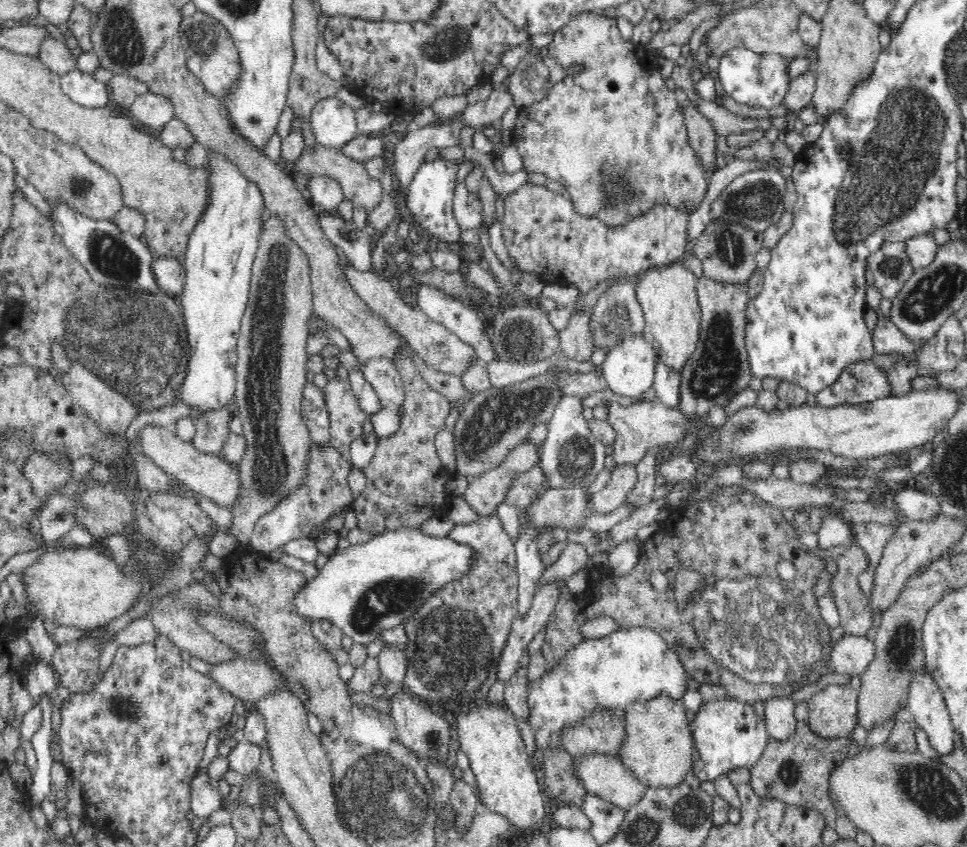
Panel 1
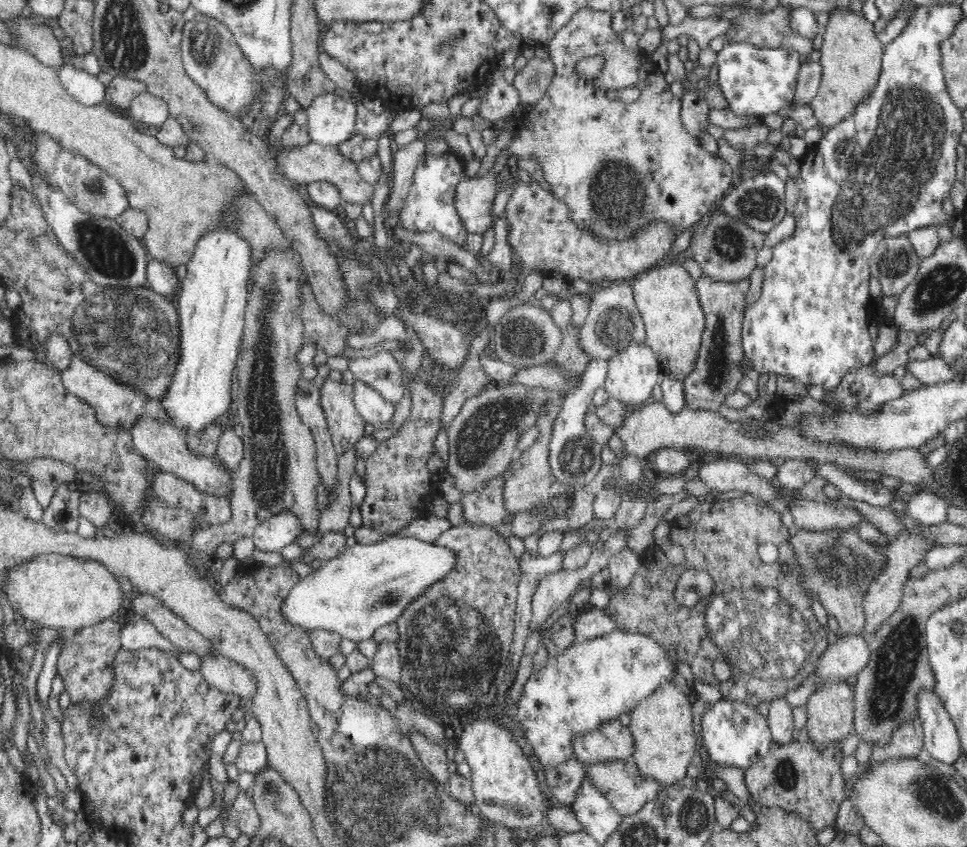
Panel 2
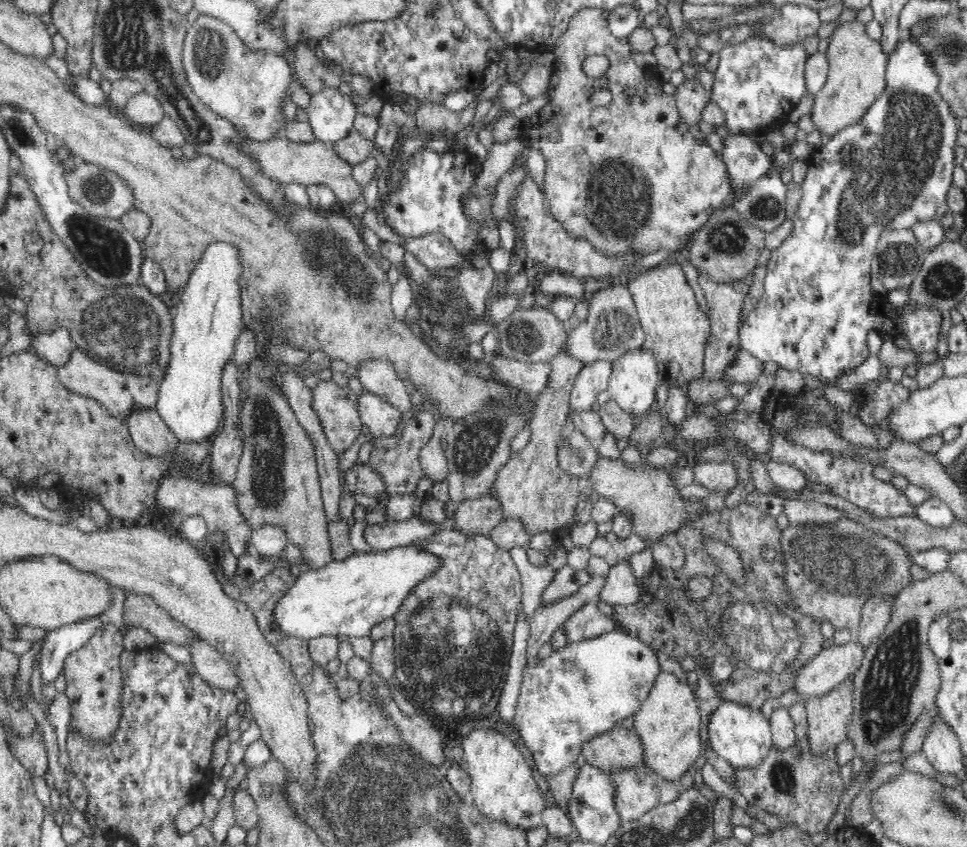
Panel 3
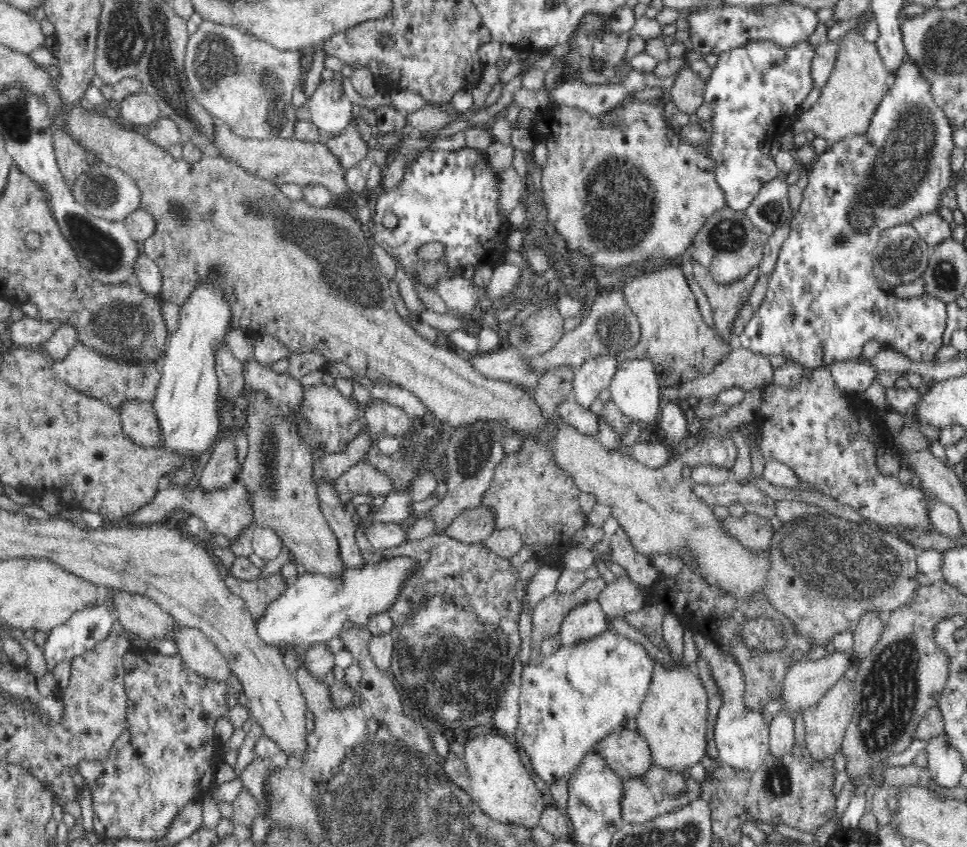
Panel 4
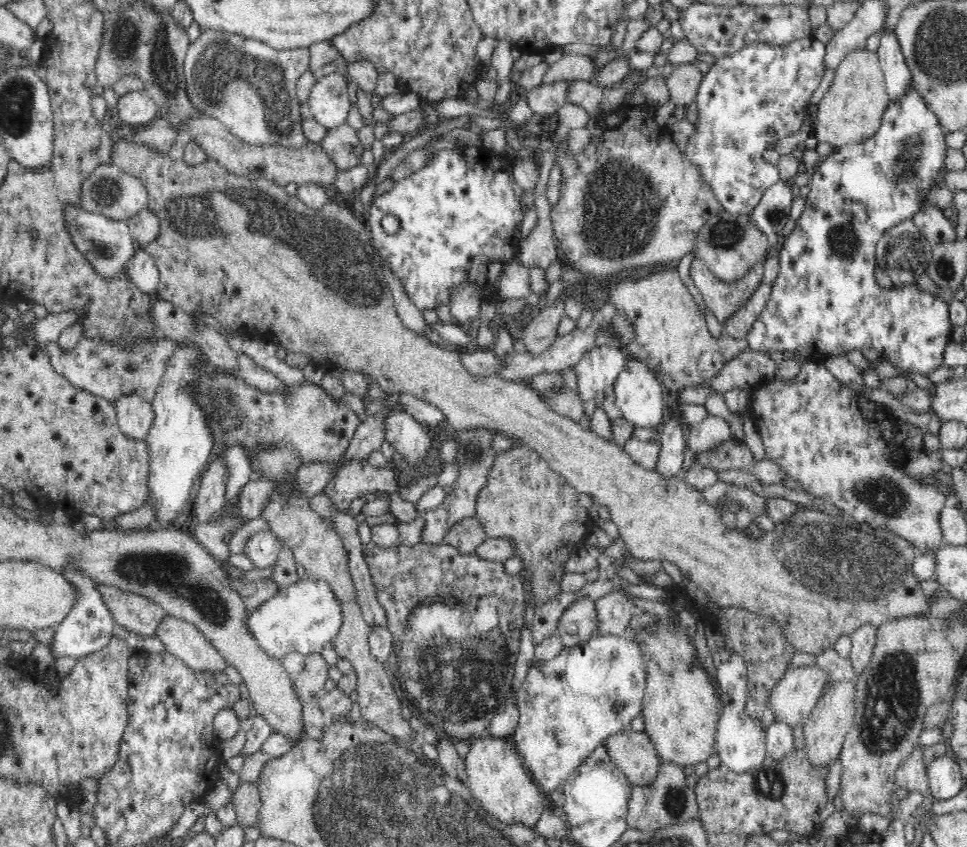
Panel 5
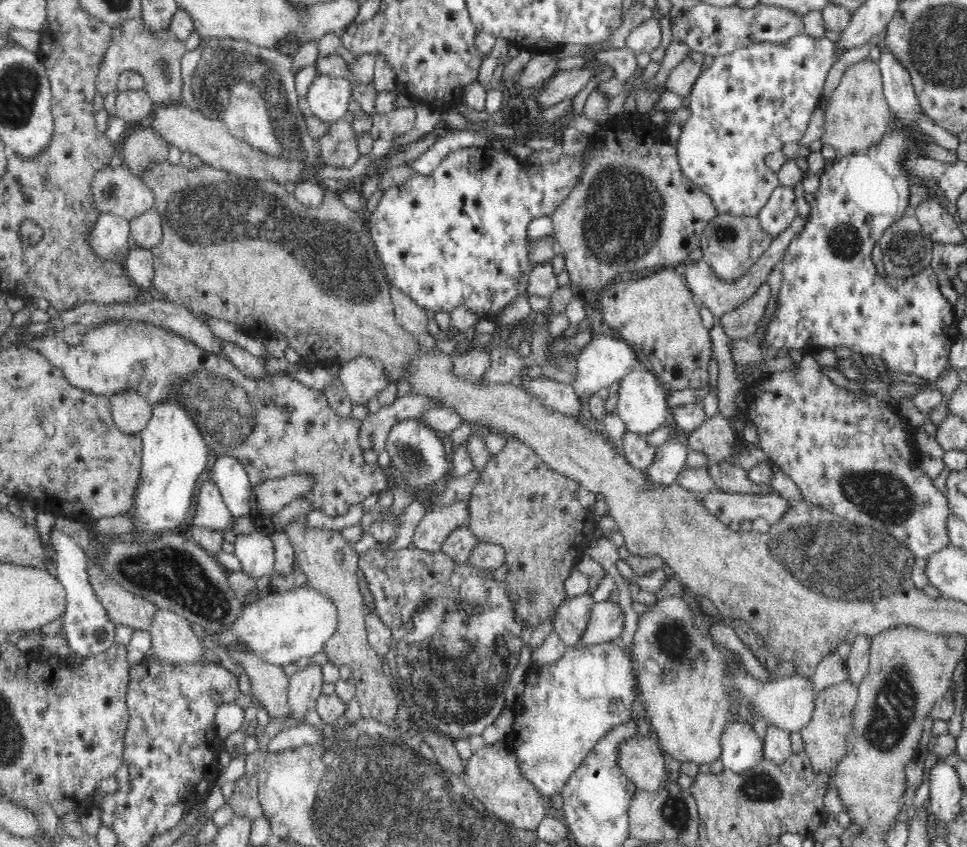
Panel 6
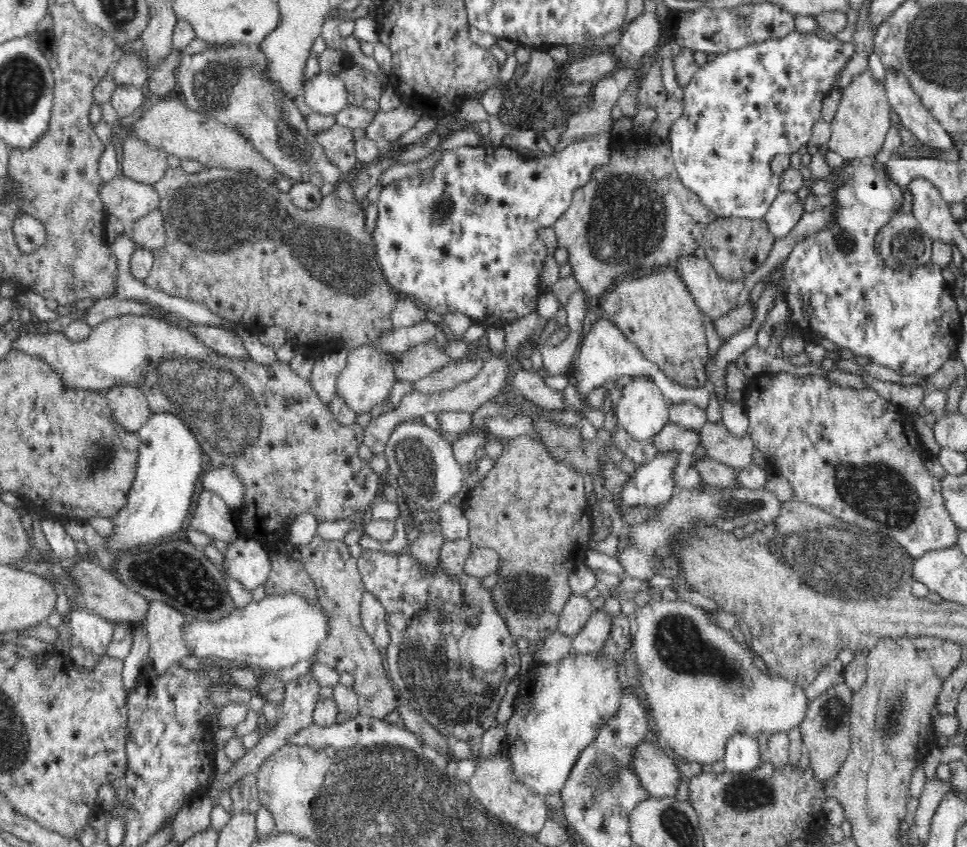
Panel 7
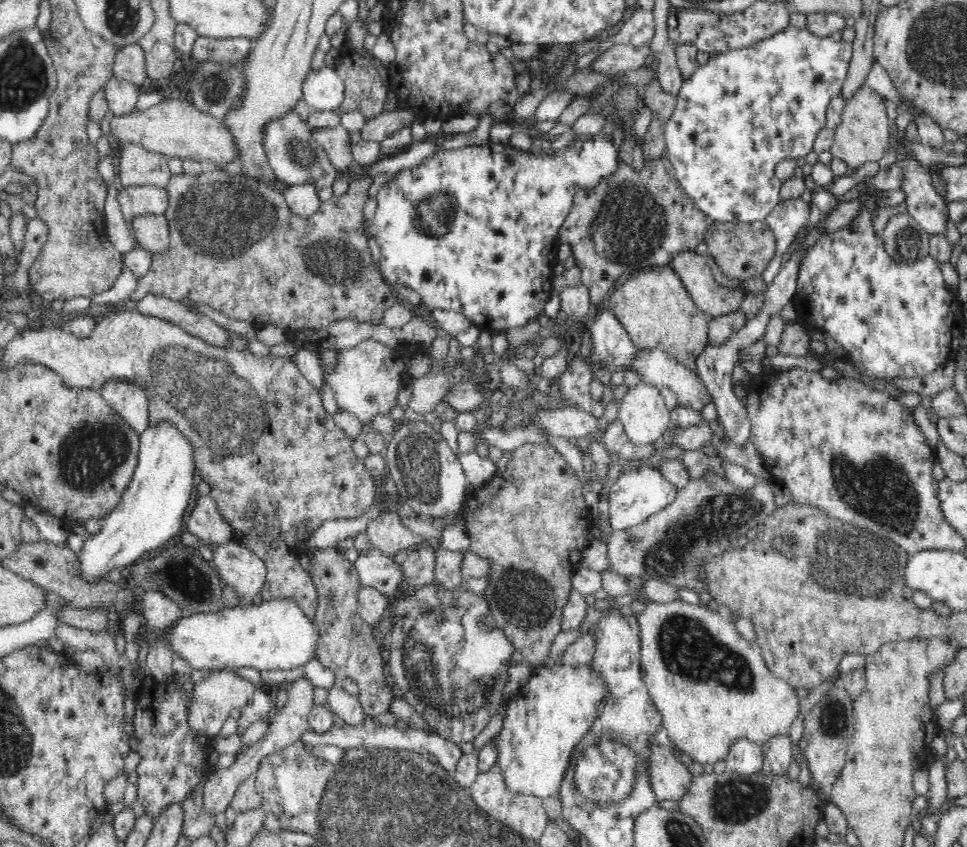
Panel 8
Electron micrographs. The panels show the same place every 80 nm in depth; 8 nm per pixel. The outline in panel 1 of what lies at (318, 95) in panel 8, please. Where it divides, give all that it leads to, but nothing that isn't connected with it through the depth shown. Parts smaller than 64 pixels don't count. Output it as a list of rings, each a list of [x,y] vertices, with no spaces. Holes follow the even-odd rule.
[[[335,95],[314,104],[308,121],[317,143],[340,150],[351,142],[359,133],[354,112],[354,108]]]

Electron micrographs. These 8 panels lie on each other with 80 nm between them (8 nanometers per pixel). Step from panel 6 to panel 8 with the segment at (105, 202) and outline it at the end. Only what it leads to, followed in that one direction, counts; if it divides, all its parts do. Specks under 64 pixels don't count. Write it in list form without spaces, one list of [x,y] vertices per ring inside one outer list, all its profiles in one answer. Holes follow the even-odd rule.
[[[153,185],[128,187],[118,193],[124,219],[128,223],[143,215],[166,215],[170,194],[167,188]]]

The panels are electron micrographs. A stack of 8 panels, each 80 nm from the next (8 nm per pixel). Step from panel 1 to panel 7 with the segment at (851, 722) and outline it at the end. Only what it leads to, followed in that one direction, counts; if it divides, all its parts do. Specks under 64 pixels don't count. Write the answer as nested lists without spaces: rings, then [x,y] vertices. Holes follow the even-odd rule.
[[[844,682],[828,688],[815,700],[808,702],[804,720],[799,725],[803,748],[810,754],[809,768],[813,771],[813,776],[824,784],[838,774],[849,752],[850,709],[852,709],[853,694]]]

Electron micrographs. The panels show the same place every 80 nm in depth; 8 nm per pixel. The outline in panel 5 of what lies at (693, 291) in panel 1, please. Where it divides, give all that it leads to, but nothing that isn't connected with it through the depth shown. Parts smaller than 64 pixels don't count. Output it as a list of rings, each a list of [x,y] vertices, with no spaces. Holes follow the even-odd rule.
[[[662,270],[658,273],[652,274],[648,278],[636,280],[636,282],[627,283],[623,281],[622,283],[616,285],[614,290],[610,291],[606,298],[607,299],[605,302],[610,303],[610,305],[614,305],[614,307],[616,307],[616,311],[618,311],[618,313],[620,313],[624,319],[628,319],[628,323],[630,323],[630,327],[632,327],[632,338],[624,347],[624,351],[626,351],[628,357],[637,358],[639,361],[645,362],[647,364],[648,371],[651,371],[655,374],[655,377],[658,378],[658,380],[663,384],[665,390],[673,390],[678,392],[683,388],[688,388],[688,386],[696,386],[698,384],[708,382],[721,371],[721,368],[727,361],[736,358],[742,351],[751,350],[751,348],[749,348],[749,344],[747,344],[746,338],[737,339],[733,336],[716,338],[713,334],[710,334],[704,315],[702,315],[700,310],[697,309],[690,292],[688,292],[688,288],[686,288],[682,280],[680,280],[677,270]]]

